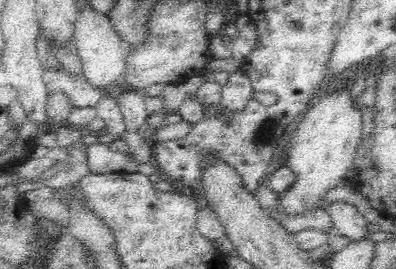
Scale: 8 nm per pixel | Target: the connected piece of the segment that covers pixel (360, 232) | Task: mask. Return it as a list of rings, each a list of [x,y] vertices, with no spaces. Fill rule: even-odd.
[[[343,201],[325,204],[332,220],[334,231],[347,237],[350,242],[357,242],[370,238],[369,222],[358,212],[355,206]]]

